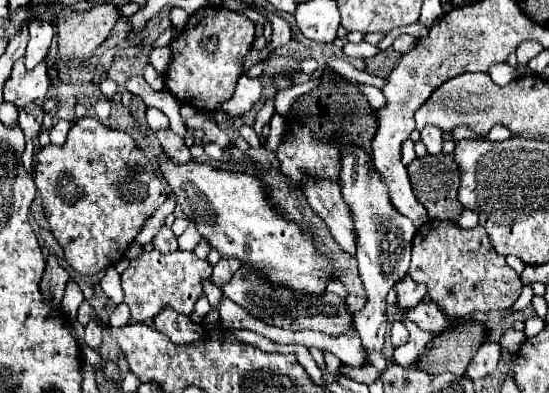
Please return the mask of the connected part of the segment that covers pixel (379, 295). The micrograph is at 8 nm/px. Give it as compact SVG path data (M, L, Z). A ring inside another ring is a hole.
M350 144L350 148L346 148L340 156L340 192L350 208L350 216L354 222L358 272L368 294L366 306L354 314L354 328L358 330L364 348L370 352L368 362L382 374L388 366L382 356L382 344L388 326L386 294L394 286L394 282L408 274L416 226L410 218L406 218L394 208L384 178L372 164L372 156L366 150L358 148L358 144Z

